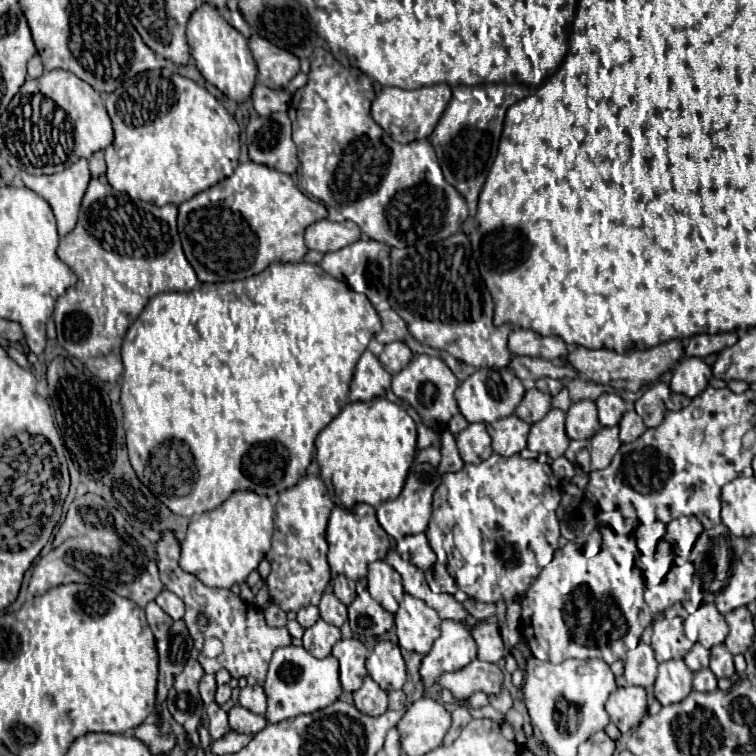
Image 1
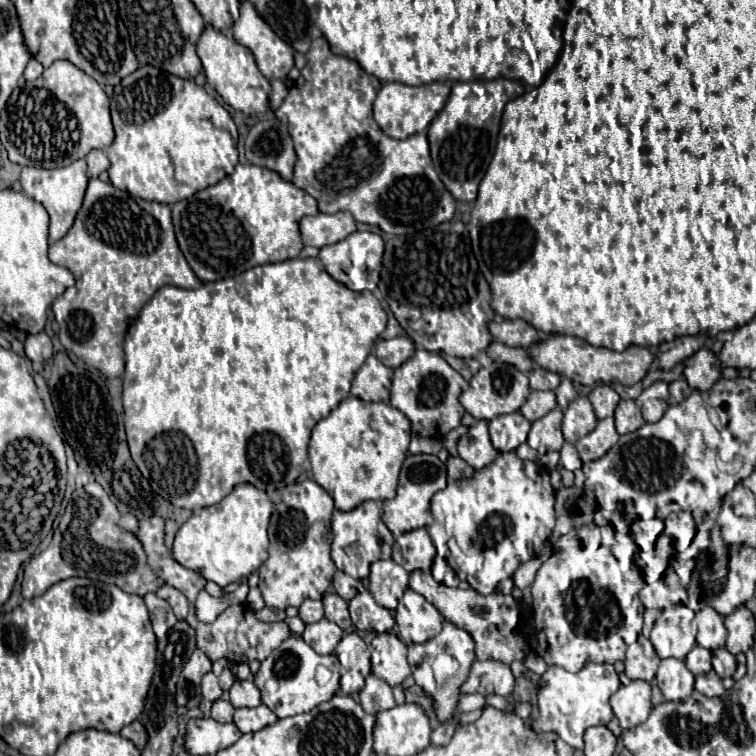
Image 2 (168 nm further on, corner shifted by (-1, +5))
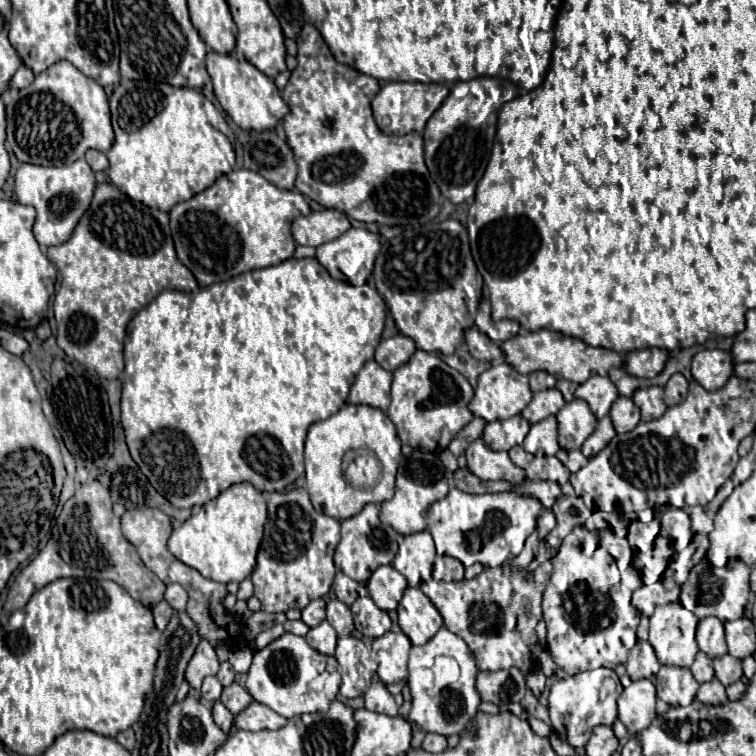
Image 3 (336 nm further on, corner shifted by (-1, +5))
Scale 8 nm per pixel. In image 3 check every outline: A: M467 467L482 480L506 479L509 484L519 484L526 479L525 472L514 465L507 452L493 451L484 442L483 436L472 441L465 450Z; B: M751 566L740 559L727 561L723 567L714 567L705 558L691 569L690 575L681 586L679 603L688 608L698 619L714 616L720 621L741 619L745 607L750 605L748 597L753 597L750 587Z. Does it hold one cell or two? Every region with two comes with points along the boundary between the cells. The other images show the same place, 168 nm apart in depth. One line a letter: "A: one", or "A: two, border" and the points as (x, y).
A: one
B: one

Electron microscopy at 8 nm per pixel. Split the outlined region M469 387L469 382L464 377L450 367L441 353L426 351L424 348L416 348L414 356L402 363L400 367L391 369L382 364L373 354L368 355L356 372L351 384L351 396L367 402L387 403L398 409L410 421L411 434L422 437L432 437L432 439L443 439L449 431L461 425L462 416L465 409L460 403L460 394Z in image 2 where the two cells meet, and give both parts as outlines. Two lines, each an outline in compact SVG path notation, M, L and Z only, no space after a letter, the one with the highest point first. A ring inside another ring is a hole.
M416 348L413 357L393 369L389 404L410 421L411 434L443 439L446 433L461 425L465 409L459 398L468 387L469 382L449 366L441 353Z
M368 355L351 384L351 396L367 402L389 402L393 370Z

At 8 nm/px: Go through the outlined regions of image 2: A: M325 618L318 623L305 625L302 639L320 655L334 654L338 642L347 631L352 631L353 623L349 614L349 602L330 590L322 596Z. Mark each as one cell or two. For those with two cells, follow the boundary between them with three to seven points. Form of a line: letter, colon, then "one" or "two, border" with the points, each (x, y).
A: two, border (324, 618), (334, 622), (344, 632)

